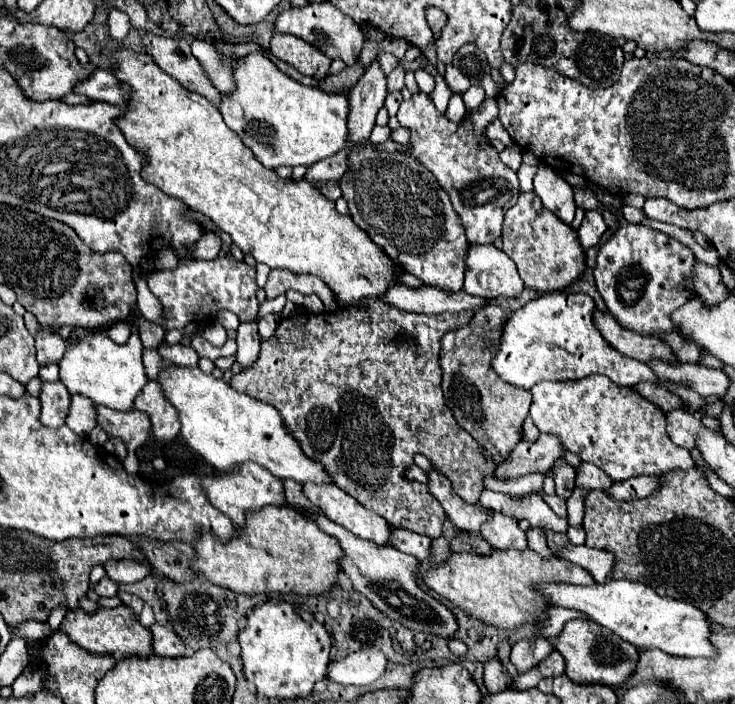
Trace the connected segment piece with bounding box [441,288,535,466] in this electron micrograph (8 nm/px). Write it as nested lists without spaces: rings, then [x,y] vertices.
[[[525,288],[523,296],[515,300],[495,298],[491,308],[477,312],[467,326],[447,332],[441,340],[445,404],[453,412],[455,420],[477,440],[485,456],[495,462],[495,466],[505,462],[513,448],[523,440],[523,422],[529,414],[531,392],[501,380],[491,366],[491,356],[497,354],[507,318],[531,300],[535,300],[535,292],[529,288]]]

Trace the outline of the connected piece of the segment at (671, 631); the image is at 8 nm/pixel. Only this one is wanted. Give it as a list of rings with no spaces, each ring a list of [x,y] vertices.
[[[613,580],[607,584],[595,586],[571,586],[571,584],[541,584],[539,590],[547,596],[553,606],[573,608],[585,612],[597,624],[609,628],[623,640],[631,642],[639,650],[663,650],[671,656],[705,656],[715,658],[717,648],[711,644],[711,620],[689,602],[657,596],[653,588],[631,582],[631,580]]]

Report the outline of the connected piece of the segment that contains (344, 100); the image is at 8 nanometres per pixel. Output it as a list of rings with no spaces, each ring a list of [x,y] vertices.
[[[247,54],[235,66],[235,78],[237,90],[225,96],[221,114],[225,124],[239,134],[263,166],[313,166],[345,148],[349,140],[349,98],[345,94],[329,94],[305,86],[261,54]]]

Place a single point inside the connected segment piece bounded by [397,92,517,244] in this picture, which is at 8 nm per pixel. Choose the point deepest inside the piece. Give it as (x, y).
(465, 164)

